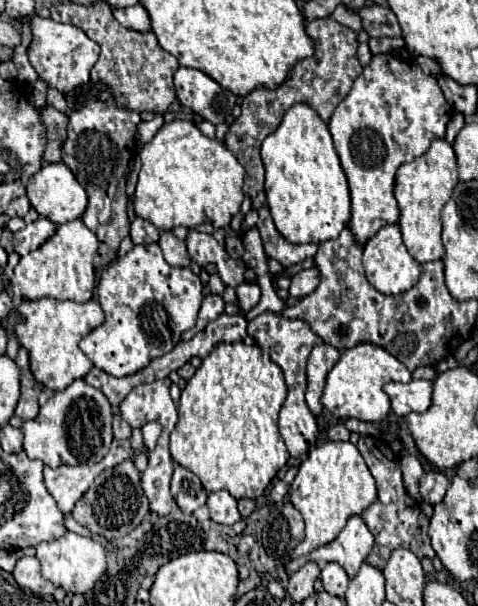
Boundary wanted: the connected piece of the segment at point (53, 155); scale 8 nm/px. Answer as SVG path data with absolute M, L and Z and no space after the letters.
M44 106L42 108L42 122L46 124L46 138L48 138L48 144L44 150L44 160L46 162L62 162L60 150L66 140L68 116L52 106Z

